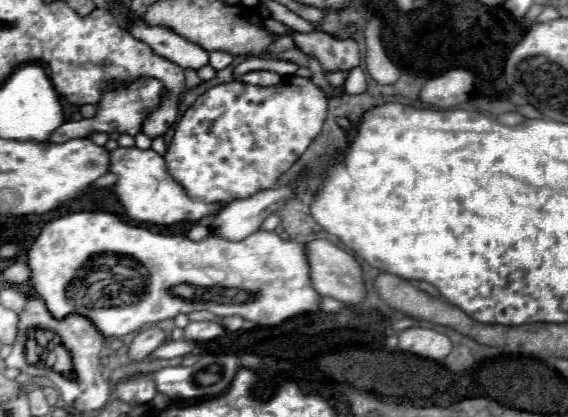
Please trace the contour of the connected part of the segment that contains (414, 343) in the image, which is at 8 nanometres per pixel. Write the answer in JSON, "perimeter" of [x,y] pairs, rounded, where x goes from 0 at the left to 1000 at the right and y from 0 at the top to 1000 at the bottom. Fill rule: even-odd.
{"perimeter":[[[750,784],[711,789],[708,799],[701,799],[701,813],[704,813],[701,832],[708,842],[729,847],[736,856],[764,861],[764,866],[782,861],[796,842],[796,823],[782,799],[771,799]]]}

